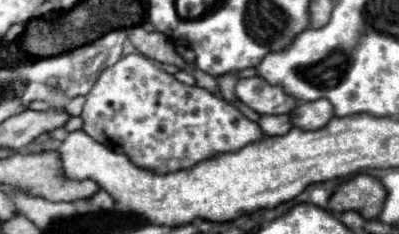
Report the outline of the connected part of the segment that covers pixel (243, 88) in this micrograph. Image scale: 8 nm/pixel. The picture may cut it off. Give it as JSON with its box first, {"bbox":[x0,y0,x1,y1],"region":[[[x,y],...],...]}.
{"bbox":[235,76,297,114],"region":[[[261,76],[241,78],[235,94],[243,104],[259,114],[291,114],[297,106],[297,98],[283,92],[281,86],[265,82]]]}

